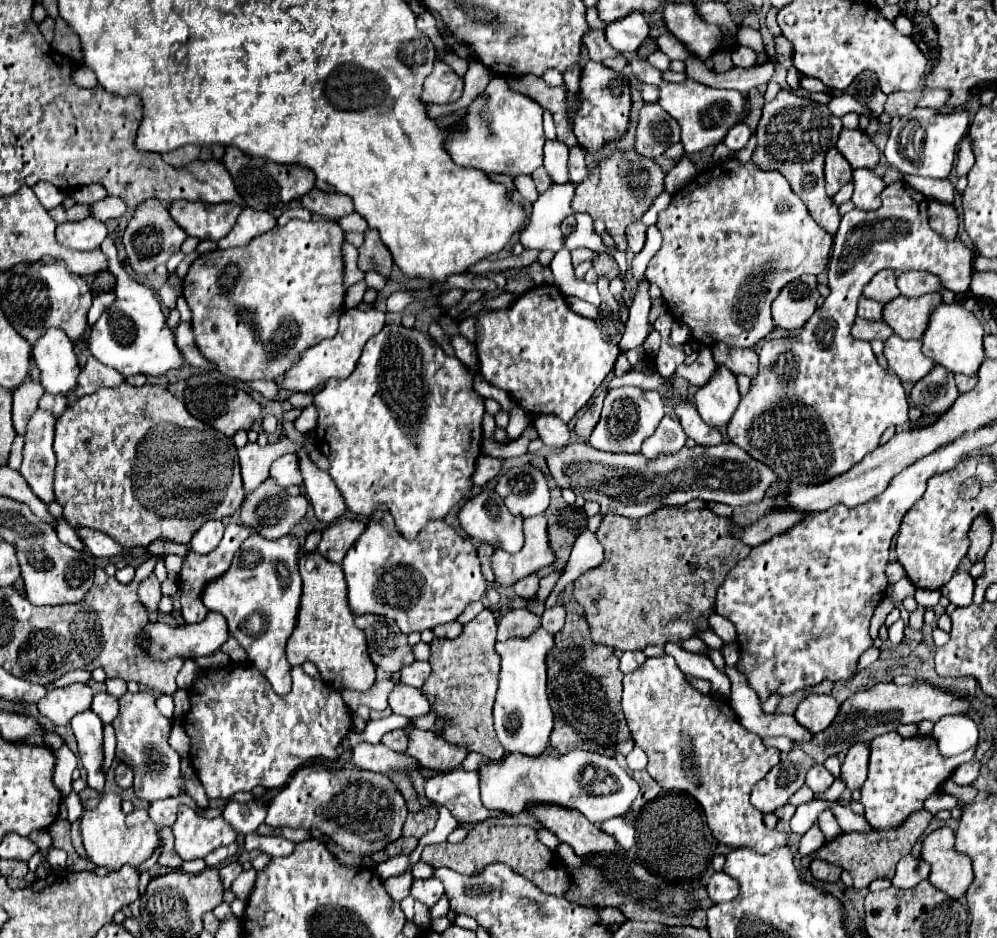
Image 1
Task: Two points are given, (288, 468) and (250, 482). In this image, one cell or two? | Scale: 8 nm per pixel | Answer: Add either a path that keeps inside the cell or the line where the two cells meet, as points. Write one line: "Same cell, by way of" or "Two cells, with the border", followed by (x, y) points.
Two cells, with the border (269, 476), (272, 463), (276, 459), (278, 459), (278, 457), (288, 454), (289, 452), (295, 452)

